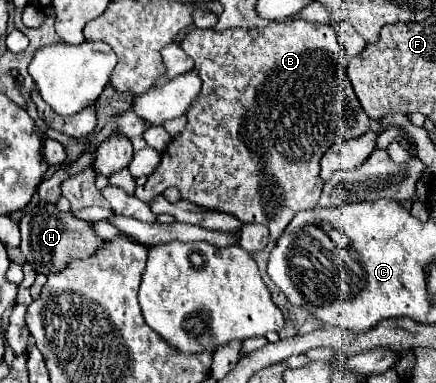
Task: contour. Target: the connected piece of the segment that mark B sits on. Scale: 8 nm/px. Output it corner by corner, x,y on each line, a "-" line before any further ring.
295,20
295,22
289,22
289,24
269,24
269,26
259,28
259,30
233,28
233,30
217,32
217,30
193,28
181,40
181,48
185,50
185,54
189,54
195,60
195,68
199,70
201,80
203,80
203,88
201,88
201,94
197,96
195,104
187,112
185,130
171,140
171,144
167,146
167,150
163,154
165,160
161,160
161,164
155,170
155,174
149,176
145,186
135,188
135,198
139,198
145,204
151,204
167,188
177,188
181,192
181,198
187,200
187,202
193,202
193,204
199,204
199,206
207,206
211,210
233,214
241,222
265,224
269,228
269,232
271,232
271,240
275,242
283,234
283,230
287,228
287,224
291,222
295,212
309,210
309,208
317,206
319,194
323,190
323,180
319,176
319,160
323,158
327,148
333,146
335,142
341,142
341,140
359,138
359,136
363,136
365,132
371,130
371,118
367,118
365,110
359,106
359,100
355,98
351,82
349,82
347,74
345,74
345,64
347,64
345,50
341,46
341,42
335,38
335,30
331,28
331,24
313,24
313,22
305,22
305,20

